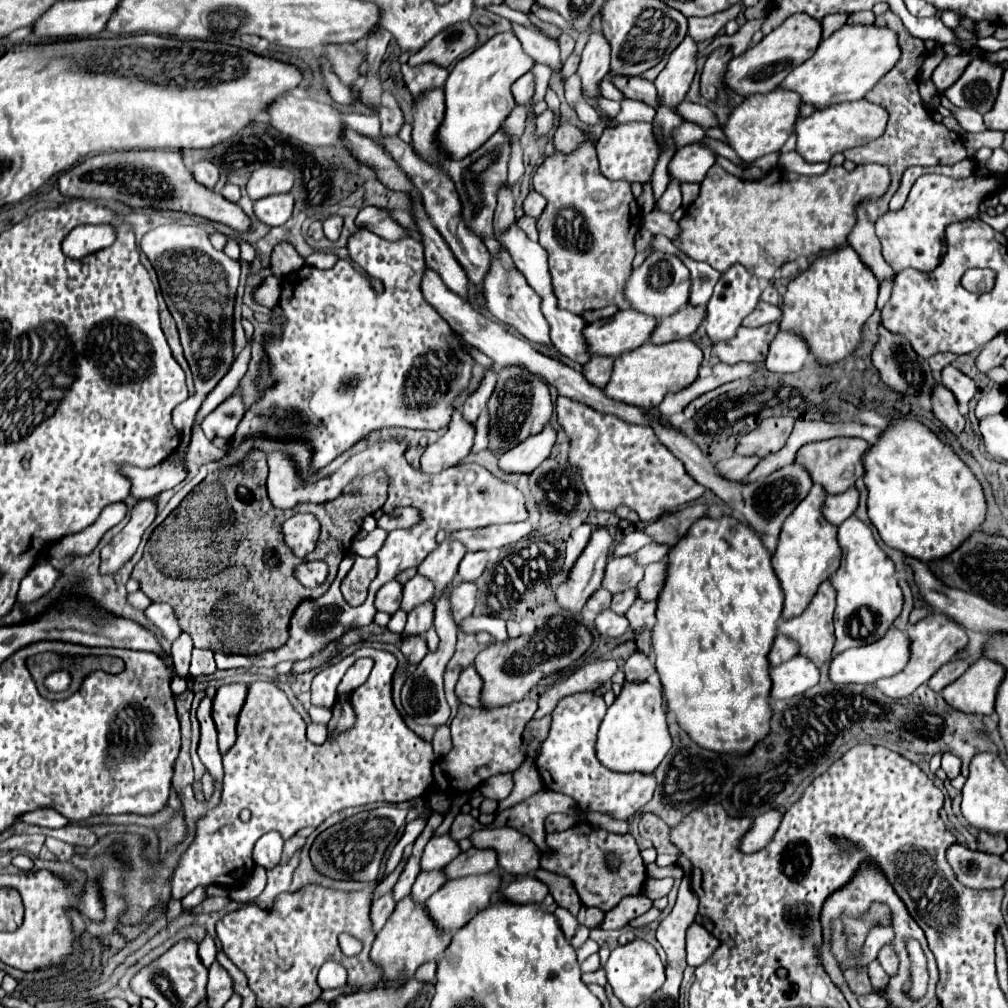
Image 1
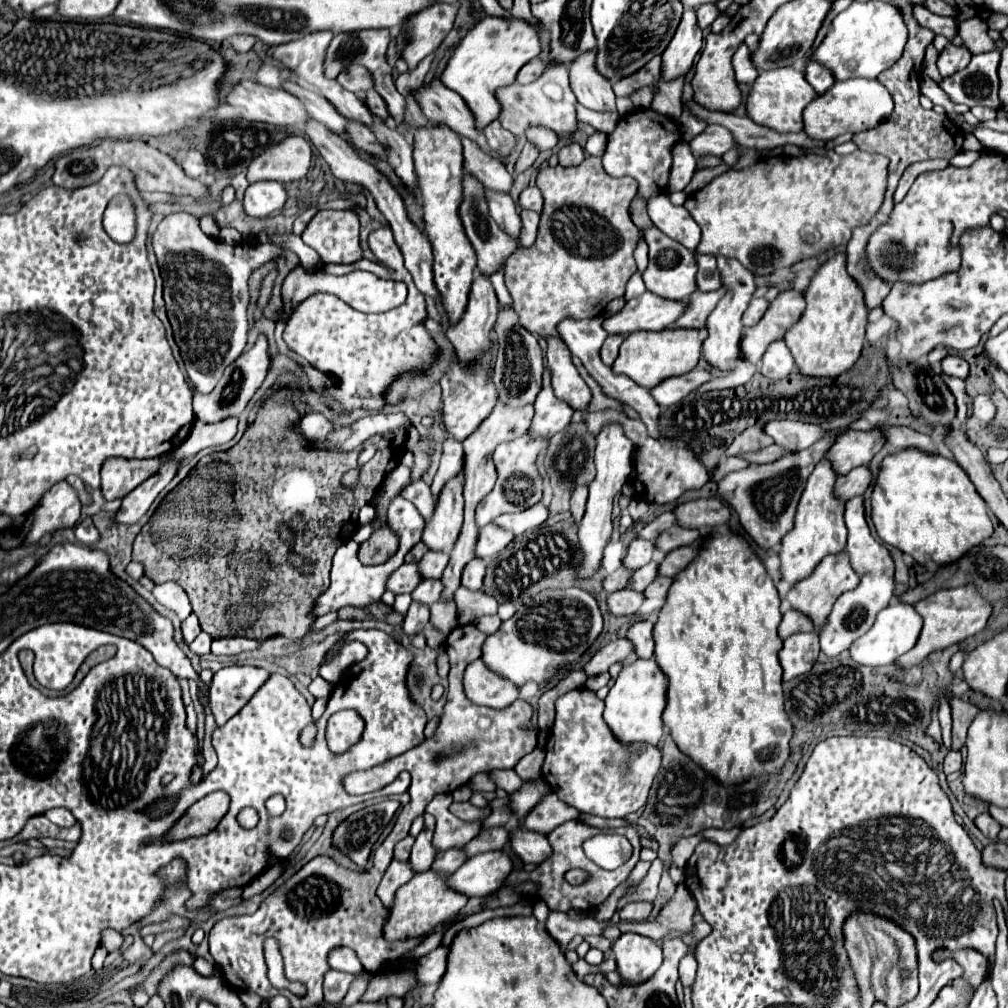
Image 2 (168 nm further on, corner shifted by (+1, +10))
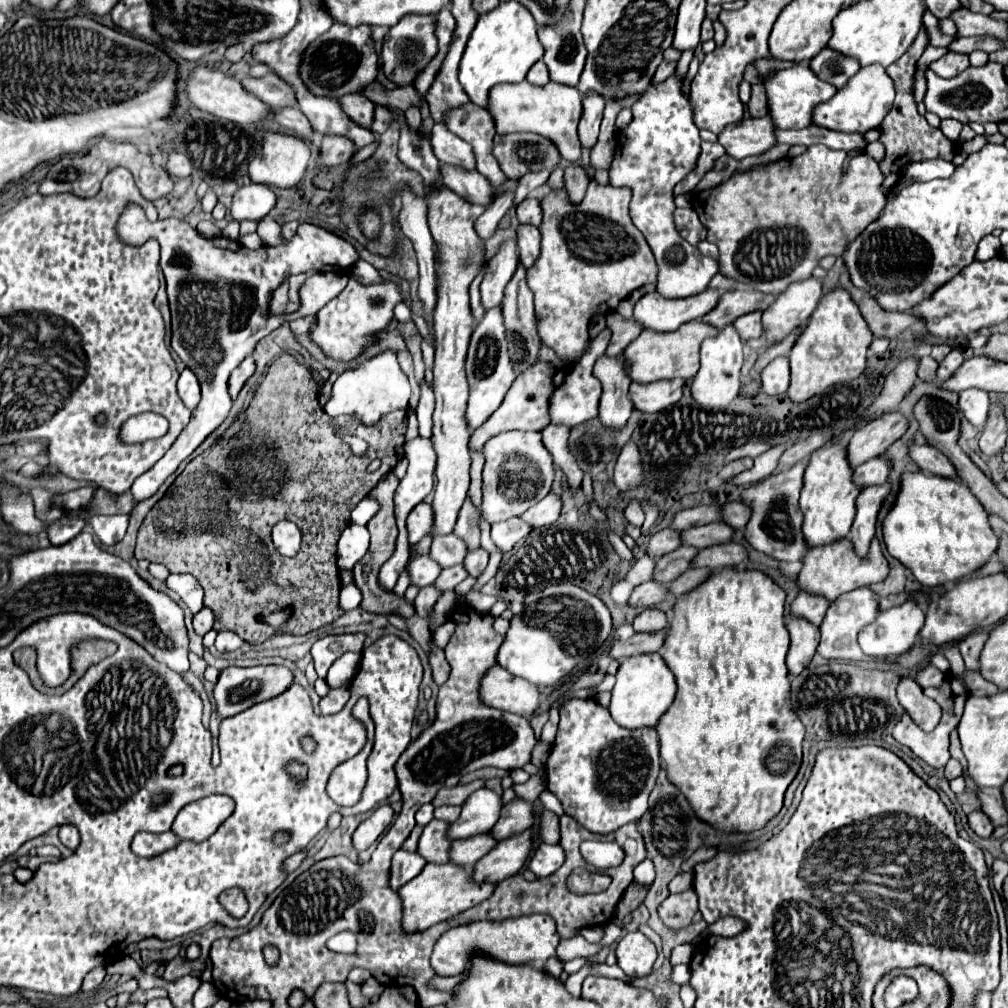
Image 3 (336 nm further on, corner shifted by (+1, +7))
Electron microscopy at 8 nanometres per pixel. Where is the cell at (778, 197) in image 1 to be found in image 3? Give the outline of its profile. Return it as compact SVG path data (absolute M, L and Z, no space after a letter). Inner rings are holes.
M817 144L807 148L803 156L757 166L735 174L715 188L697 192L693 196L693 210L707 228L707 240L719 248L719 270L725 276L743 282L747 288L779 294L791 282L809 278L823 256L843 256L847 246L879 218L887 202L881 192L881 184L883 174L869 154L855 156L847 162L847 154L843 150L831 150Z

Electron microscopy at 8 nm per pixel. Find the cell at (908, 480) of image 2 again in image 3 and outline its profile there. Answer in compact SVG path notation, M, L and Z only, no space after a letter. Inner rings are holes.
M923 472L901 474L901 488L895 496L891 510L883 518L881 530L889 554L897 558L903 566L907 566L923 586L939 586L949 580L961 580L983 566L997 550L997 536L989 526L987 512L983 504L979 504L979 500L971 494L971 490L961 480L927 476Z

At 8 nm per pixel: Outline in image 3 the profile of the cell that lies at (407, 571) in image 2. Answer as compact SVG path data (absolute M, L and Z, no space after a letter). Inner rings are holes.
M419 556L419 558L413 558L409 562L407 572L409 572L409 578L411 578L413 586L425 588L425 586L429 586L429 584L433 584L437 580L441 568L429 556Z

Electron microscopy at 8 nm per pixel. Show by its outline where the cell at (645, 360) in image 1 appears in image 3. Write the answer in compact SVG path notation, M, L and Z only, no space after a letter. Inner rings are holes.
M699 320L695 322L687 322L683 324L679 330L675 332L651 332L651 330L643 330L621 354L627 362L627 376L633 382L645 384L645 382L655 382L655 380L673 380L673 378L681 378L681 380L689 380L697 374L699 370L699 344L709 338L709 336L717 336L717 328L711 328Z

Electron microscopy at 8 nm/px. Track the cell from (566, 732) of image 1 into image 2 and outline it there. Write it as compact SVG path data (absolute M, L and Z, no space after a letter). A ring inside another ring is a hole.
M575 689L557 699L557 717L547 739L543 779L551 789L571 783L571 795L559 799L581 813L605 819L625 817L641 809L661 765L661 751L655 745L623 745L615 741L603 721L605 703L589 689Z

